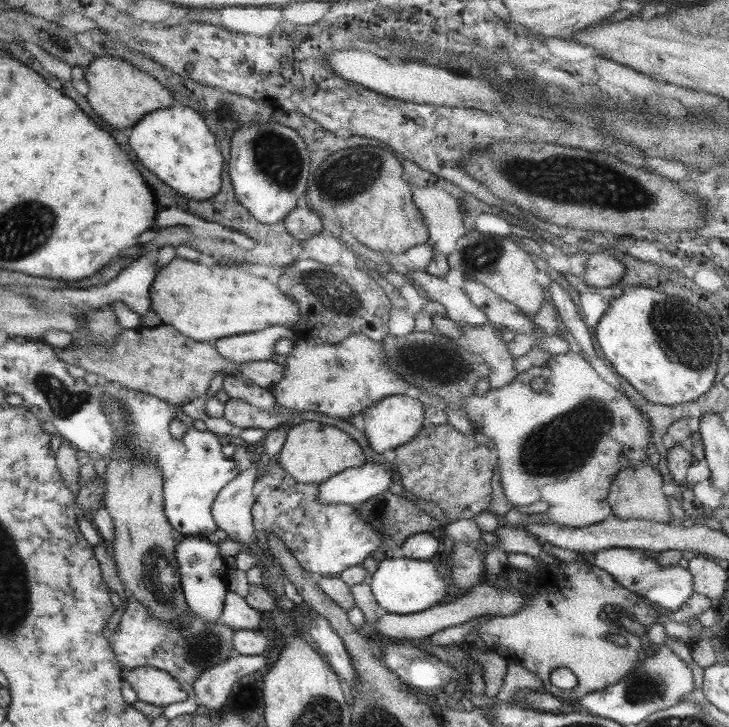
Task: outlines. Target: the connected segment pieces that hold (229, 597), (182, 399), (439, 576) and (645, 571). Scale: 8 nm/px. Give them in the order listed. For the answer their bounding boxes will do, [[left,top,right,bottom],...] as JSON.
[[218,590,261,631],[55,325,284,406],[371,558,450,614],[579,548,695,612]]

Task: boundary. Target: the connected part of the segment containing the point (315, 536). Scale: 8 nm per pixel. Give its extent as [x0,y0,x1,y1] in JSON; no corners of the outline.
[256,458,382,578]

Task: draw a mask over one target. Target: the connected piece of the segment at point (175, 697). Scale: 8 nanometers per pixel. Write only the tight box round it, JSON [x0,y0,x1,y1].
[123,666,188,708]

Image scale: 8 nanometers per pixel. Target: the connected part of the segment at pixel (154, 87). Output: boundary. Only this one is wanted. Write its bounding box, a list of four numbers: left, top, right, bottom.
[85,56,174,128]

